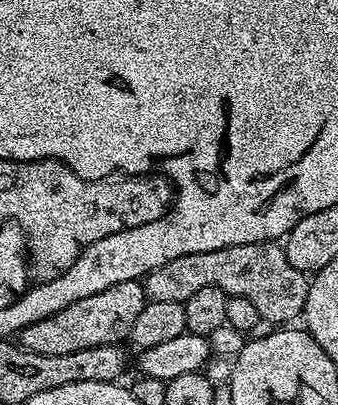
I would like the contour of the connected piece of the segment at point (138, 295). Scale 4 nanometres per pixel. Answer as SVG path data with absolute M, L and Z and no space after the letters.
M140 280L121 281L121 285L109 285L109 289L93 293L93 297L81 297L81 301L73 301L73 305L65 305L65 309L29 325L19 332L17 342L33 353L46 355L77 353L80 349L93 349L97 345L122 344L130 336L133 321L137 321L147 302L147 293Z

